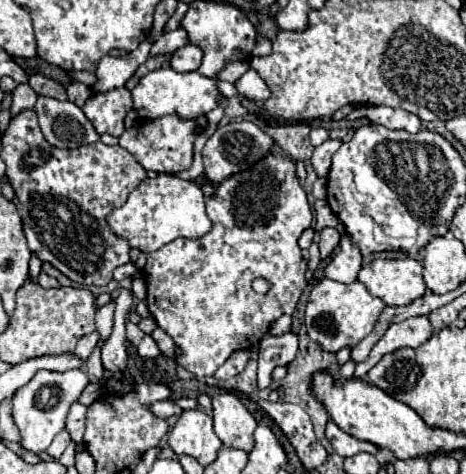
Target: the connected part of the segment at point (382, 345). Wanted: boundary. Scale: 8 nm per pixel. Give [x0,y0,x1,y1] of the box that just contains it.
[355,317,433,379]

